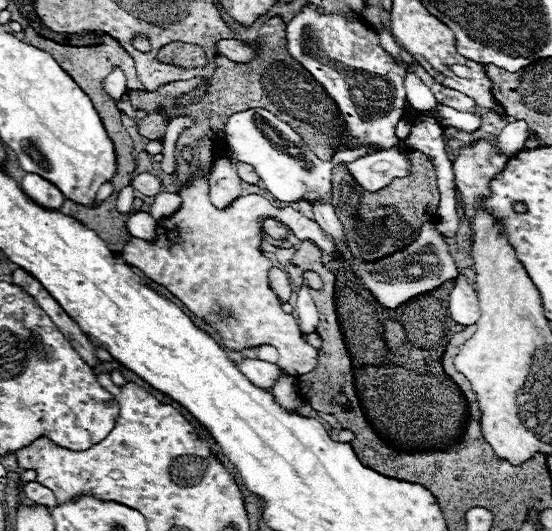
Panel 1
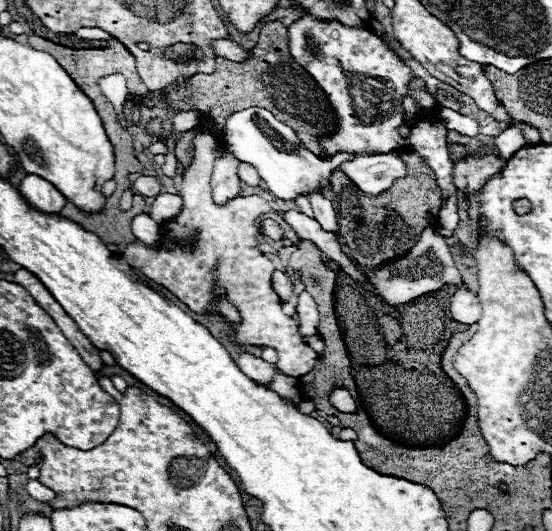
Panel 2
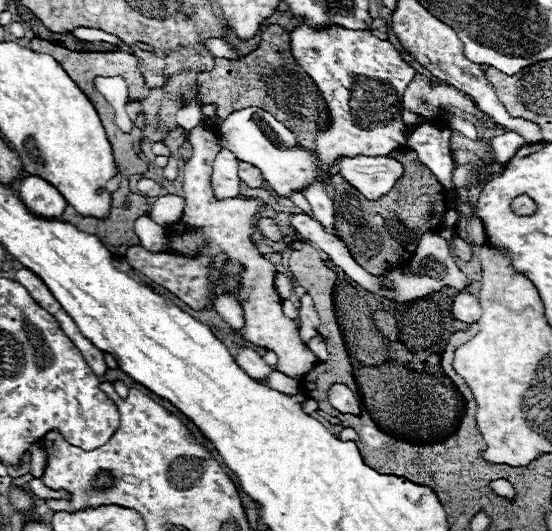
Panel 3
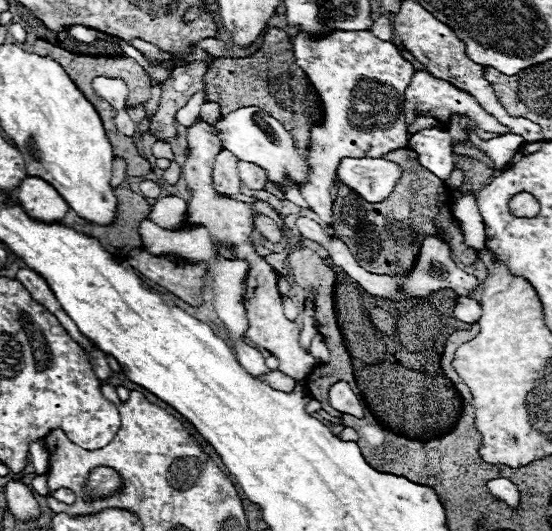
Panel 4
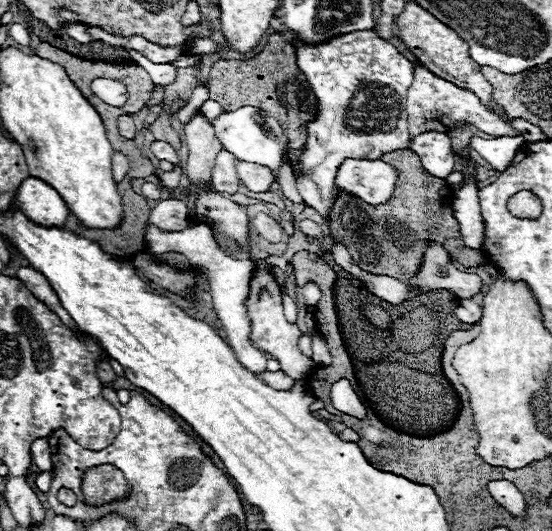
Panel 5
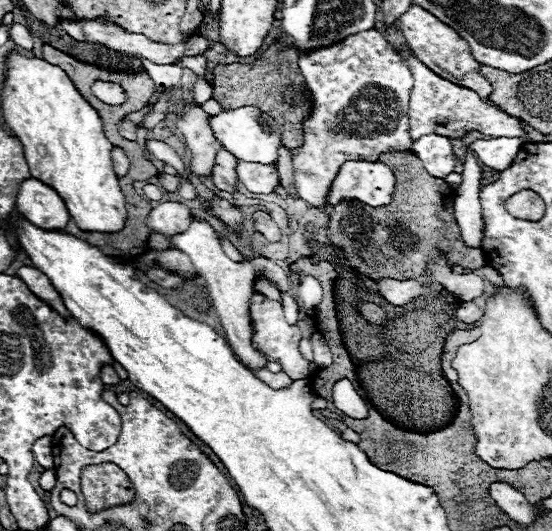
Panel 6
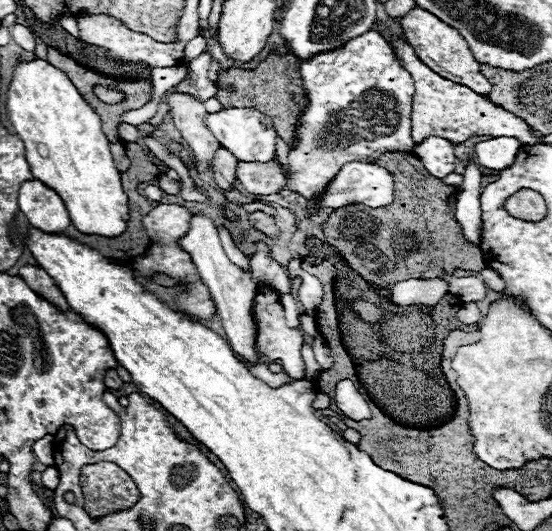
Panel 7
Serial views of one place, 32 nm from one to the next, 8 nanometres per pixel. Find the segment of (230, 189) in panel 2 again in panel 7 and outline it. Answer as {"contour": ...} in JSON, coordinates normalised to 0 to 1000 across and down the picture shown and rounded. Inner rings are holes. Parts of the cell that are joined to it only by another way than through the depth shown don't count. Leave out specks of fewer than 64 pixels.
{"contour":[[[395,279],[384,301],[384,320],[391,331],[391,343],[399,354],[420,354],[428,343],[428,294],[420,294],[420,286],[413,286],[409,279]]]}

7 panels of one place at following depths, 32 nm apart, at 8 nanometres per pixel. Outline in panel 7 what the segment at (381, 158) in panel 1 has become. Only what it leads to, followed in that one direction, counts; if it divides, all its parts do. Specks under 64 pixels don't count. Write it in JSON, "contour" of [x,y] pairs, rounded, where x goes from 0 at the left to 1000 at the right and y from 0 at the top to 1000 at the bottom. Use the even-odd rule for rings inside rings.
{"contour":[[[630,305],[623,309],[623,316],[616,316],[616,324],[594,343],[583,373],[572,380],[565,377],[558,384],[554,407],[565,395],[583,395],[583,392],[601,392],[612,395],[620,388],[634,388],[634,384],[659,384],[670,392],[692,392],[710,384],[714,377],[714,335],[707,331],[703,320],[674,309],[674,305]]]}

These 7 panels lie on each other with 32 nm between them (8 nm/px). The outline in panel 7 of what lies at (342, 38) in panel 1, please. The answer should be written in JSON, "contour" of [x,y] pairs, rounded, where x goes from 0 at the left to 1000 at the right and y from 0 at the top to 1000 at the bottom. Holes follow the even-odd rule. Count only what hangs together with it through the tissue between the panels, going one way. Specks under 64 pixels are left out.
{"contour":[[[678,56],[634,75],[623,90],[609,98],[587,98],[569,105],[565,113],[543,121],[547,151],[558,181],[558,200],[547,207],[536,237],[536,275],[525,275],[522,309],[525,331],[518,335],[504,298],[489,305],[431,305],[428,339],[442,350],[449,365],[500,365],[507,358],[529,358],[547,365],[551,373],[565,377],[587,362],[587,347],[609,331],[609,324],[641,301],[652,305],[678,305],[696,286],[750,286],[750,260],[746,260],[746,185],[750,185],[750,151],[717,113],[707,83]]]}

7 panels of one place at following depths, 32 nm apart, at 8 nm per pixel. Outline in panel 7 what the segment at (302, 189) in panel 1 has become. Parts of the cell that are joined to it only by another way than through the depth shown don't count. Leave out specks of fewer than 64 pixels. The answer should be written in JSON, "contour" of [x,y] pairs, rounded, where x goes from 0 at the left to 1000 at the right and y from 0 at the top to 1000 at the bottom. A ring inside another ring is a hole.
{"contour":[[[402,203],[388,215],[373,211],[370,237],[438,305],[486,305],[500,290],[500,241],[493,226],[464,203]]]}

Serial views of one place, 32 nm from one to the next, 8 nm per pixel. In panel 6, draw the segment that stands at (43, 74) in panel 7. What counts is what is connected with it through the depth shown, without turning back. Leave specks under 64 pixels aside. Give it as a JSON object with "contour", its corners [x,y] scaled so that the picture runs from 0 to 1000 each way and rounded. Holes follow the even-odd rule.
{"contour":[[[40,102],[18,105],[18,132],[4,169],[4,211],[11,234],[22,241],[25,256],[43,275],[43,294],[58,335],[76,339],[98,354],[116,377],[130,414],[152,437],[217,437],[228,422],[228,373],[217,358],[217,339],[203,313],[203,271],[188,256],[185,226],[178,211],[145,181],[130,151],[112,128],[87,121],[76,109],[47,109]]]}

